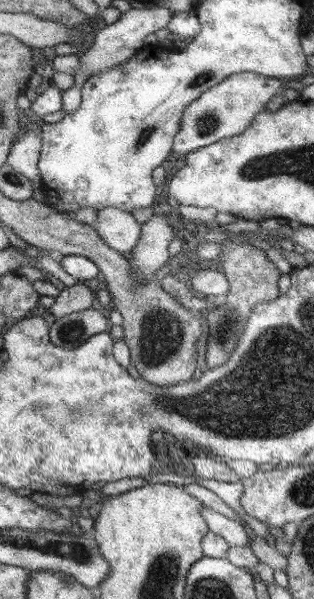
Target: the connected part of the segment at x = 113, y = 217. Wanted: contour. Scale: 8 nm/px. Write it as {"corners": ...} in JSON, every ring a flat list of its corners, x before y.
{"corners":[[107,207,96,212,94,229,110,248,127,256,129,249,136,245,140,224,132,214,118,208]]}

